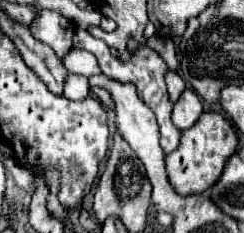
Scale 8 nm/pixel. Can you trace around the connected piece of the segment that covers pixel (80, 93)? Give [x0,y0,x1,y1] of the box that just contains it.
[65,75,89,101]

